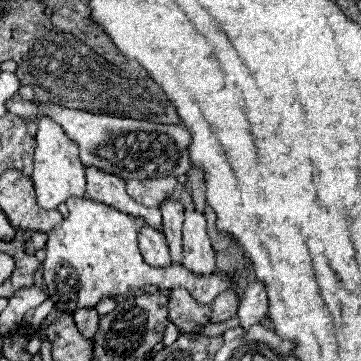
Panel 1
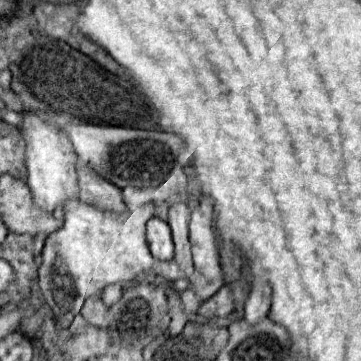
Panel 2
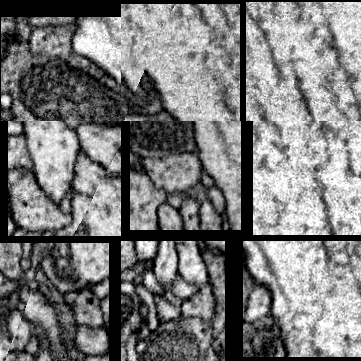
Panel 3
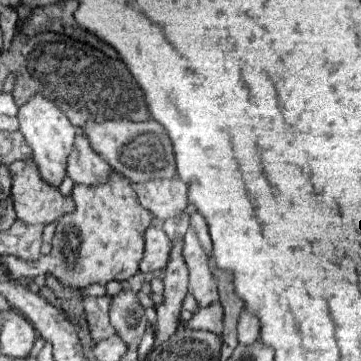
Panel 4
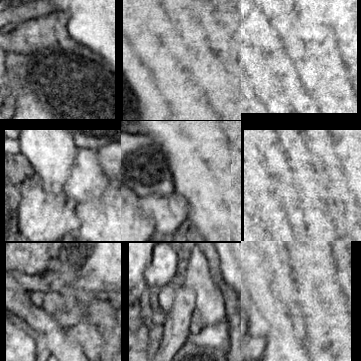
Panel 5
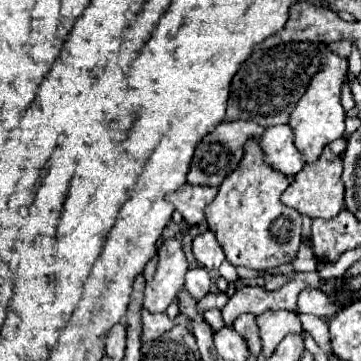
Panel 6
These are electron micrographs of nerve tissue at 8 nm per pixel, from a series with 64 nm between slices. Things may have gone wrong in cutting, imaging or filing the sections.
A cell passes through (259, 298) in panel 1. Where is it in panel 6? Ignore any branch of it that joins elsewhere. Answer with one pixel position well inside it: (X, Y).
(114, 345)

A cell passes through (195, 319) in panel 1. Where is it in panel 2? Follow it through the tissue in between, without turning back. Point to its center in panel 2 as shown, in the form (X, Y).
(190, 301)

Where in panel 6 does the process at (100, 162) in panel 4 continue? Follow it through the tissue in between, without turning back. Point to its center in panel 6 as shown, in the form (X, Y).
(278, 146)

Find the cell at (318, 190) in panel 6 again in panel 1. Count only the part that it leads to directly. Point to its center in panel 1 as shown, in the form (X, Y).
(16, 196)

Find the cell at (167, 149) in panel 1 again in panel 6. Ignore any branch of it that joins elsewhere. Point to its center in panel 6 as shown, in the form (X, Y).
(217, 156)

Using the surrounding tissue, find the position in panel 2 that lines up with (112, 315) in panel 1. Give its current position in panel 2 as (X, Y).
(117, 307)

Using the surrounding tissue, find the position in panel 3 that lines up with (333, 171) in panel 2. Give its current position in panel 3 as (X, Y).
(346, 162)

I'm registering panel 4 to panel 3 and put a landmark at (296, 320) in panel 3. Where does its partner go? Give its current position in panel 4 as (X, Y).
(288, 336)

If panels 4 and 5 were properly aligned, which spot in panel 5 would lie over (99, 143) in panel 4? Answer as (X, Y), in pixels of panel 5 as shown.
(102, 165)

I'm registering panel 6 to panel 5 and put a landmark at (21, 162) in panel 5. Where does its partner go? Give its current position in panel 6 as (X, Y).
(342, 140)

